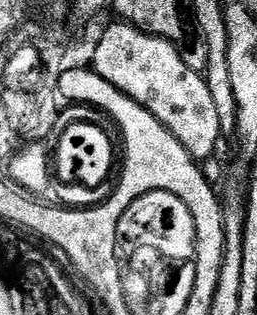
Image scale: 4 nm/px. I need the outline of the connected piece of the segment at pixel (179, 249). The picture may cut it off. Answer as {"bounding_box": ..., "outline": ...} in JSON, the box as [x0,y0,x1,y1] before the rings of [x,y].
{"bounding_box":[117,190,196,264],"outline":[[[153,190],[138,197],[125,209],[117,224],[118,242],[130,244],[132,248],[151,248],[165,261],[182,264],[191,261],[196,254],[195,218],[182,198],[174,193]]]}

